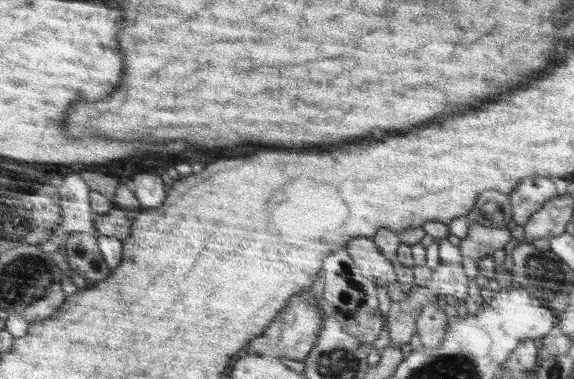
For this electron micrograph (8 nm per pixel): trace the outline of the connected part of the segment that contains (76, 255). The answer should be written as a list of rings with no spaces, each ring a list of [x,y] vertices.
[[[72,232],[66,240],[66,255],[71,269],[89,286],[97,284],[110,275],[108,267],[97,244],[98,236],[88,232]]]

